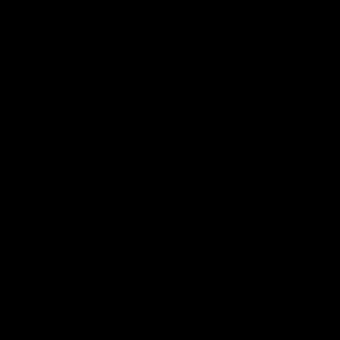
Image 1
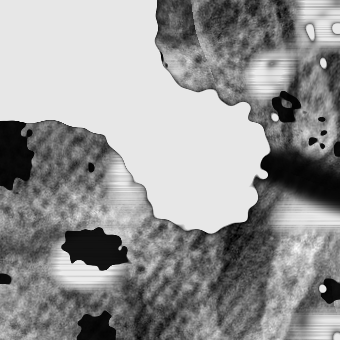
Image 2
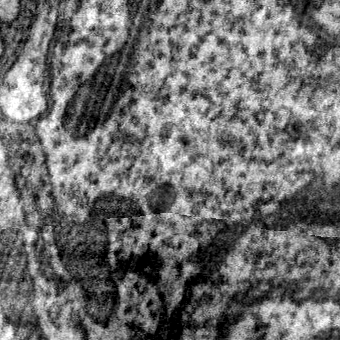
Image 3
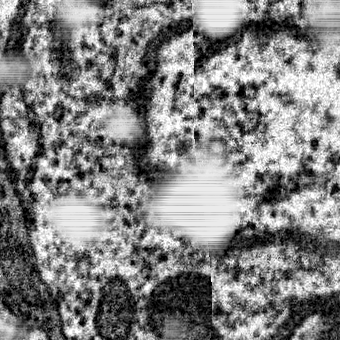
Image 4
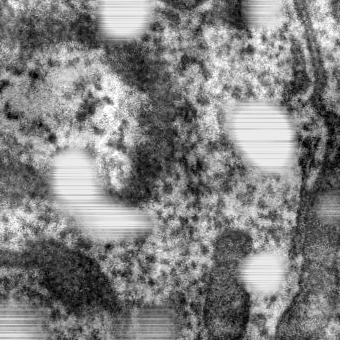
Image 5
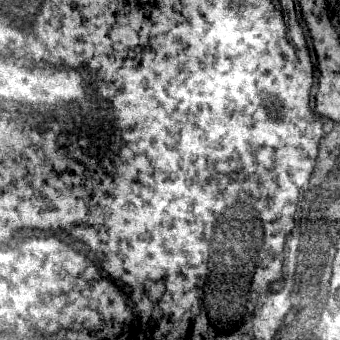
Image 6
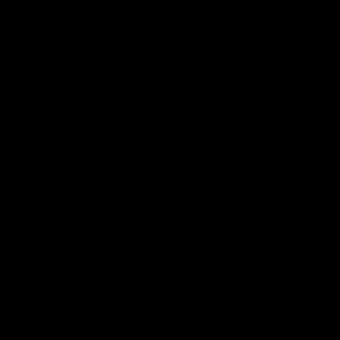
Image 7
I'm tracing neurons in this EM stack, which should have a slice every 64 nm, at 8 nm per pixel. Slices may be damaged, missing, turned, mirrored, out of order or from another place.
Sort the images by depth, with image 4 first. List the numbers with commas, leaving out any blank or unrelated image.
4, 5, 2, 6, 3

